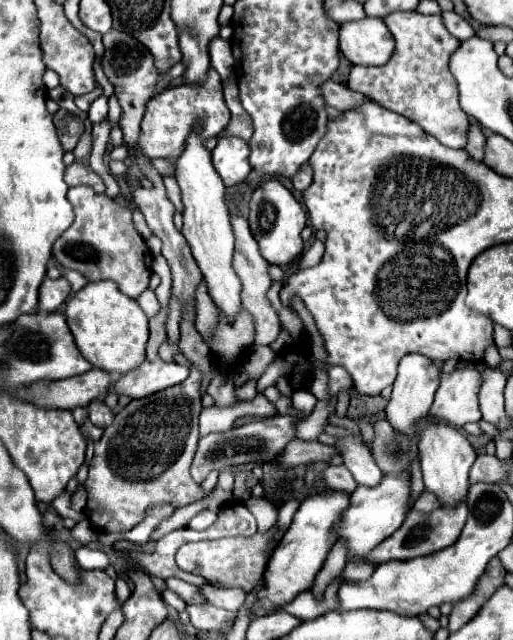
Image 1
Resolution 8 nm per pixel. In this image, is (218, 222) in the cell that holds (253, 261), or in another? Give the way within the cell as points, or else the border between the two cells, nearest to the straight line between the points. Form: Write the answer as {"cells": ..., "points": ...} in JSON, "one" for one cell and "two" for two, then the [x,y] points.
{"cells":"two","points":[[232,214],[230,219],[236,238],[232,267],[242,284],[240,297],[242,309]]}

